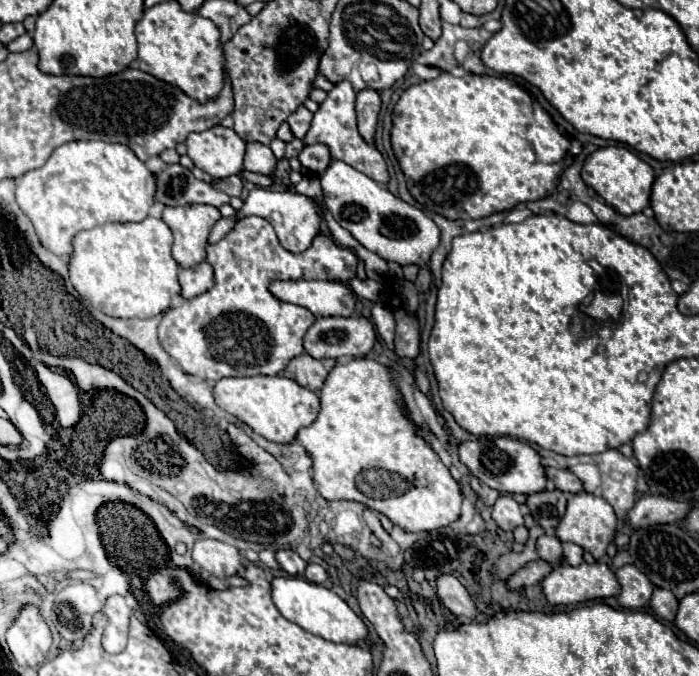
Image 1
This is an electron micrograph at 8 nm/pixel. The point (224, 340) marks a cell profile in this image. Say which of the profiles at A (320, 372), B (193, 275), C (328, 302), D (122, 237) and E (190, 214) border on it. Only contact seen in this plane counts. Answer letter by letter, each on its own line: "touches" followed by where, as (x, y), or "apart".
A: touches (290, 360)
B: touches (212, 280)
C: touches (297, 280)
D: touches (174, 308)
E: touches (205, 250)

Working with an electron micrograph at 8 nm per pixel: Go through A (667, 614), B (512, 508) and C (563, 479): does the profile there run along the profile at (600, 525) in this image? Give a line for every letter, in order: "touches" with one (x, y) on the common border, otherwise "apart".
A: apart
B: apart
C: touches (575, 492)

